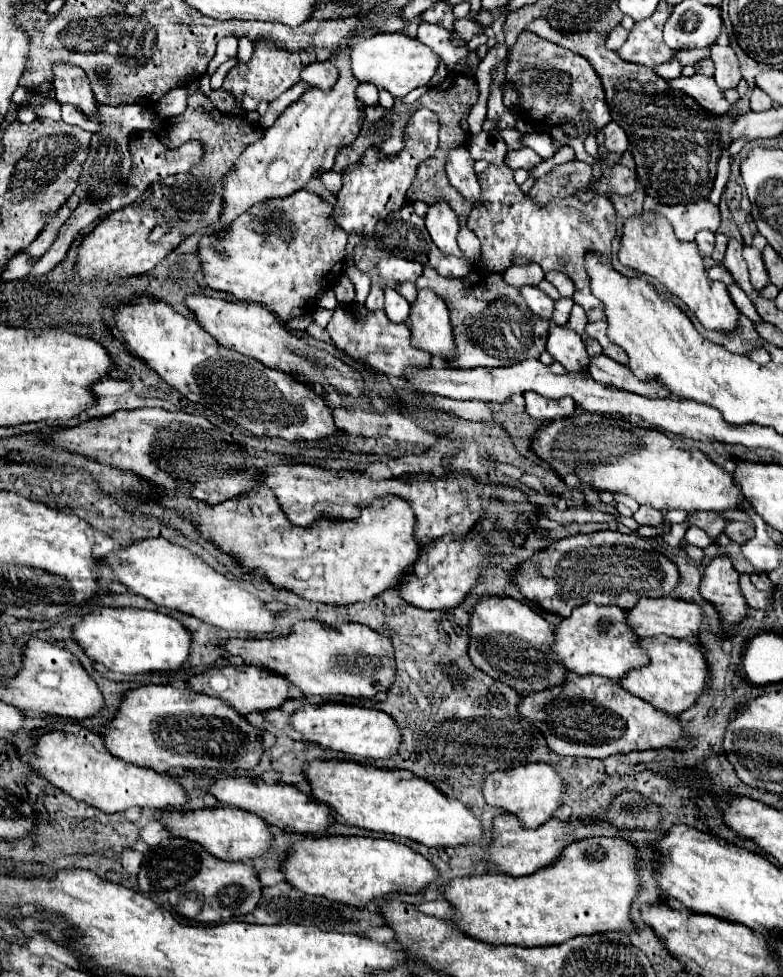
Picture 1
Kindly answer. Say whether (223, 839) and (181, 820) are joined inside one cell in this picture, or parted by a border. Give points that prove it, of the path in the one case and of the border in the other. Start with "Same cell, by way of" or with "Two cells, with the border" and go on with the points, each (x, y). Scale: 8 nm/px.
Same cell, by way of (210, 829)

